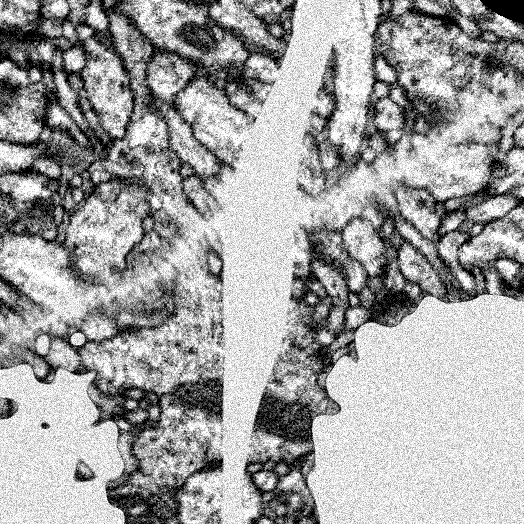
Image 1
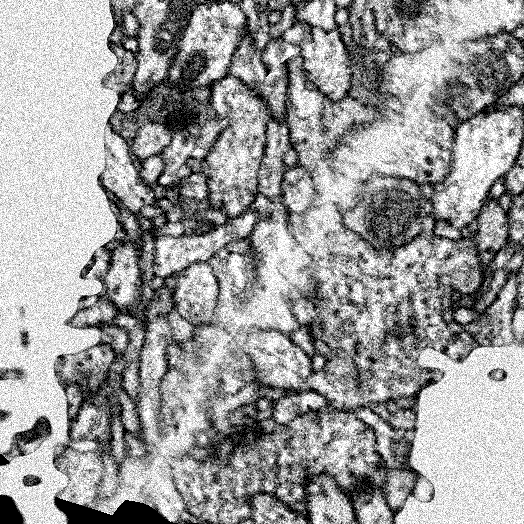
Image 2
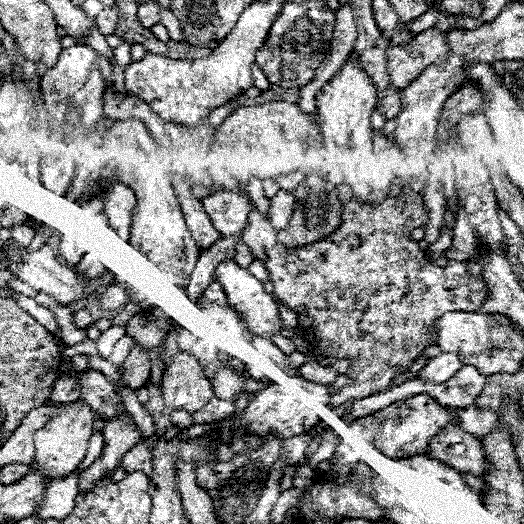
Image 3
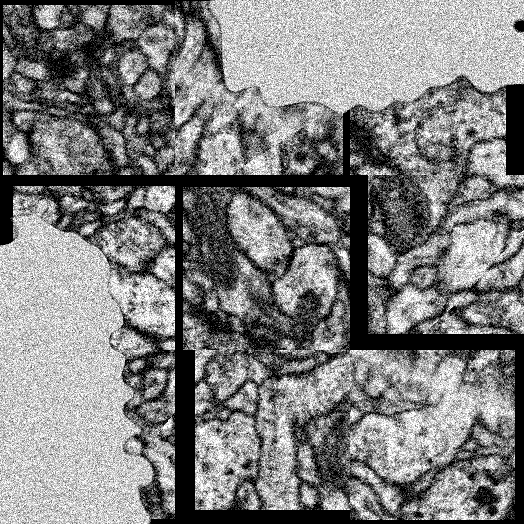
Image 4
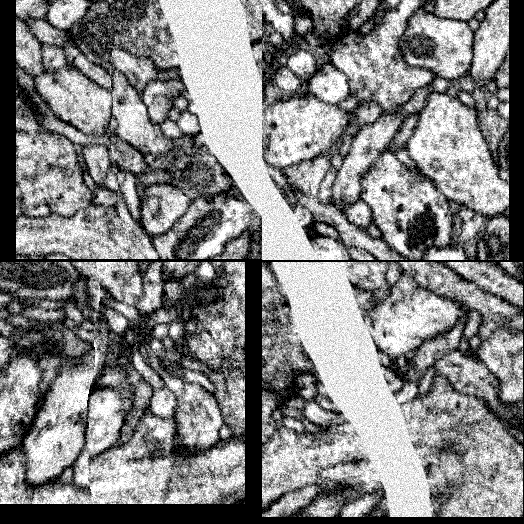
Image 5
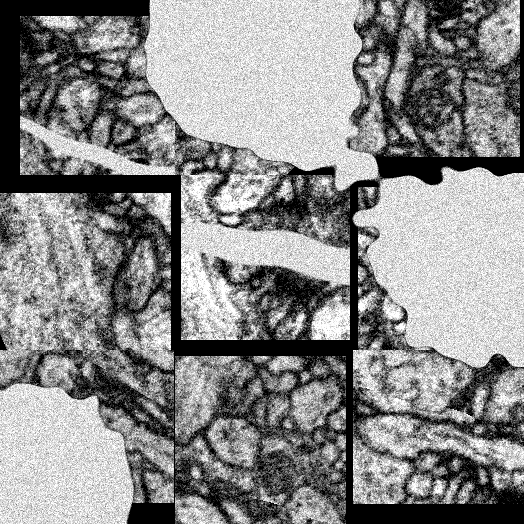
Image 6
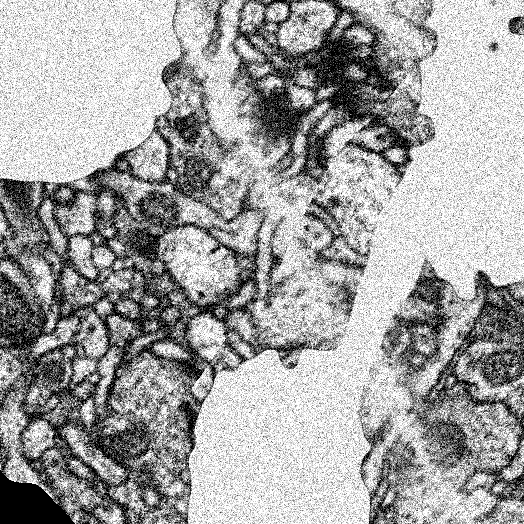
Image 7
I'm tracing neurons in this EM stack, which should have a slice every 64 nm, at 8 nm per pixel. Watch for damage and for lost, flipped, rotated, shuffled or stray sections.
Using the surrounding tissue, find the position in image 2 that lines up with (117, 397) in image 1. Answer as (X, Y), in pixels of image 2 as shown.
(468, 293)

